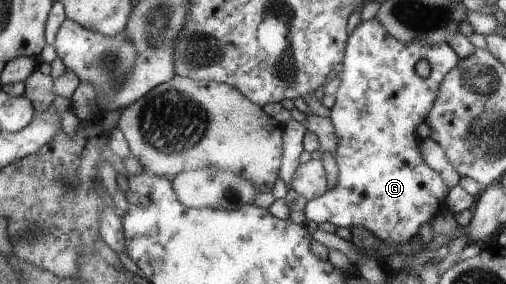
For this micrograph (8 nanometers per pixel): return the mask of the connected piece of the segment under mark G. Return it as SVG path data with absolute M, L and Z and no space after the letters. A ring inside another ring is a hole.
M377 18L363 20L348 36L345 58L340 68L339 86L332 89L335 106L332 106L331 122L335 126L337 150L335 160L339 168L337 184L323 196L309 200L302 210L307 221L321 224L331 222L337 229L365 228L374 238L397 244L409 243L419 234L423 224L430 224L437 214L446 208L449 188L441 174L431 170L419 152L417 126L429 116L429 110L436 104L440 86L448 73L459 64L457 54L449 44L429 44L421 40L401 42L388 29L378 23ZM425 59L430 65L427 78L419 76L415 64Z

